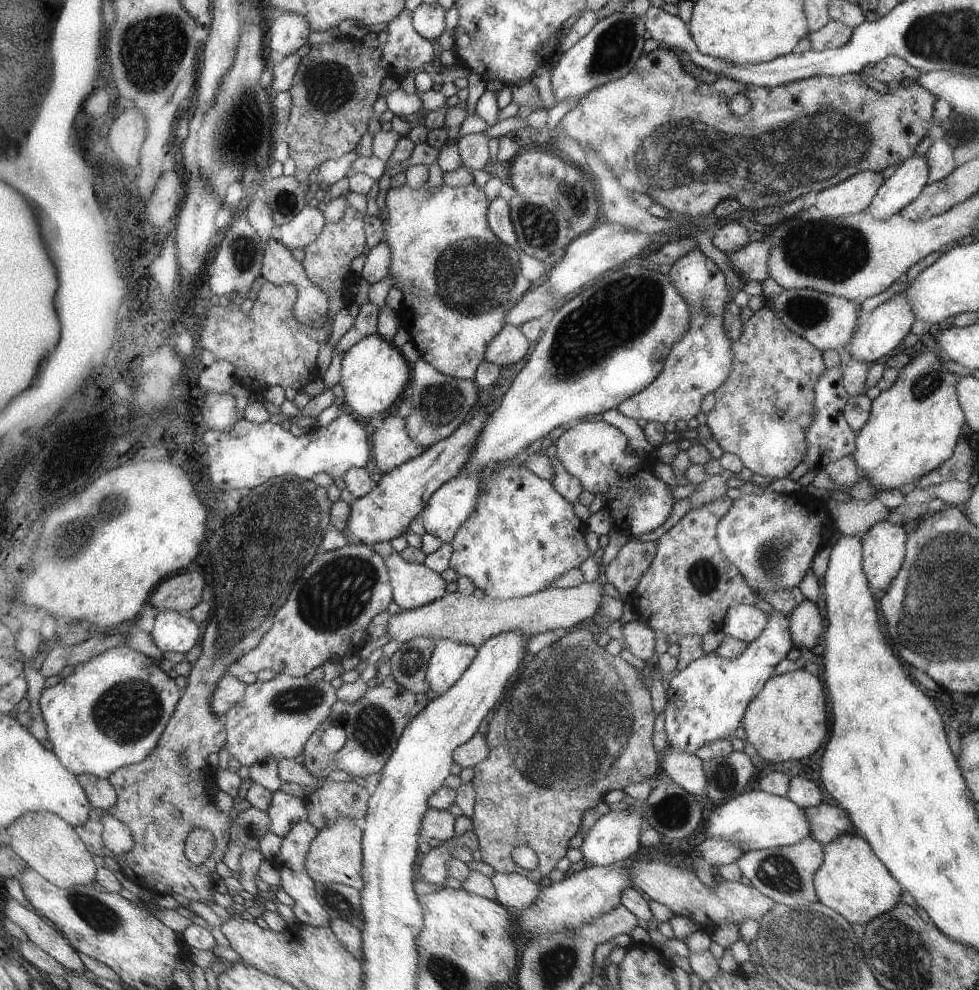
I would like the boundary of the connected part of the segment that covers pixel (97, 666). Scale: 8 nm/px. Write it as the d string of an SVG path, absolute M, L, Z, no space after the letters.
M123 644L95 656L87 664L77 666L69 678L45 690L41 696L41 710L47 720L47 738L61 762L65 762L65 766L77 776L93 774L109 780L117 770L141 764L149 758L149 754L153 754L153 750L157 750L165 728L181 704L181 698L183 690L179 690L175 676L167 674L159 660Z

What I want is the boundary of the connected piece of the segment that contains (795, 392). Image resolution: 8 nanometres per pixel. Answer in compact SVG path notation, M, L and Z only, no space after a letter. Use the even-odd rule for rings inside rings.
M767 304L745 322L743 336L731 348L731 376L713 392L715 406L705 424L721 450L739 456L751 474L787 478L807 454L805 434L815 412L815 386L823 378L821 352L793 334Z

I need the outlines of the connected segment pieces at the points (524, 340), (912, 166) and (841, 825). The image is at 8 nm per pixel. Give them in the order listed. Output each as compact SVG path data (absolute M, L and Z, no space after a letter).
M509 326L493 340L487 352L487 362L509 366L513 362L519 362L525 358L525 354L531 348L531 340L525 336L525 332L519 326Z
M915 154L905 160L877 190L873 202L867 206L867 214L877 220L897 216L909 202L913 202L929 184L929 164Z
M817 804L813 808L803 808L807 822L811 824L811 838L821 842L823 846L827 842L833 842L841 834L853 834L853 824L849 820L849 814L841 810L839 806L831 804Z

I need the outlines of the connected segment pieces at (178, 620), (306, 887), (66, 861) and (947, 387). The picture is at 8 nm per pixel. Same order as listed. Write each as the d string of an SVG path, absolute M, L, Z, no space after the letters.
M159 612L155 618L153 638L165 652L187 654L201 640L201 624L189 614L181 612Z
M301 822L297 824L291 834L283 840L281 844L281 850L277 854L277 860L279 860L279 872L281 872L281 886L283 886L283 892L287 892L293 900L295 900L295 906L293 906L293 912L295 912L295 918L305 924L305 926L313 926L313 928L331 928L333 926L333 916L329 914L329 910L323 906L323 902L319 900L317 896L317 882L311 878L309 870L307 870L307 860L309 860L309 854L311 854L311 848L313 848L313 842L315 838L321 834L321 830L311 824L311 822Z
M31 812L17 818L9 828L11 836L11 848L15 854L27 862L29 868L35 868L39 874L43 874L49 882L57 884L59 888L75 888L75 886L89 886L93 880L97 880L97 866L93 860L93 852L89 850L89 844L81 838L81 834L71 826L65 818L53 812Z
M915 352L909 358L909 364L897 370L897 380L891 388L881 392L871 402L871 414L867 424L857 432L857 450L851 454L855 458L855 466L859 470L859 478L869 478L871 486L879 490L909 490L911 484L915 484L925 474L937 470L943 462L947 462L955 452L955 440L959 440L959 430L963 426L963 408L959 404L957 396L957 376L943 368L943 362L949 362L941 356L941 352Z

